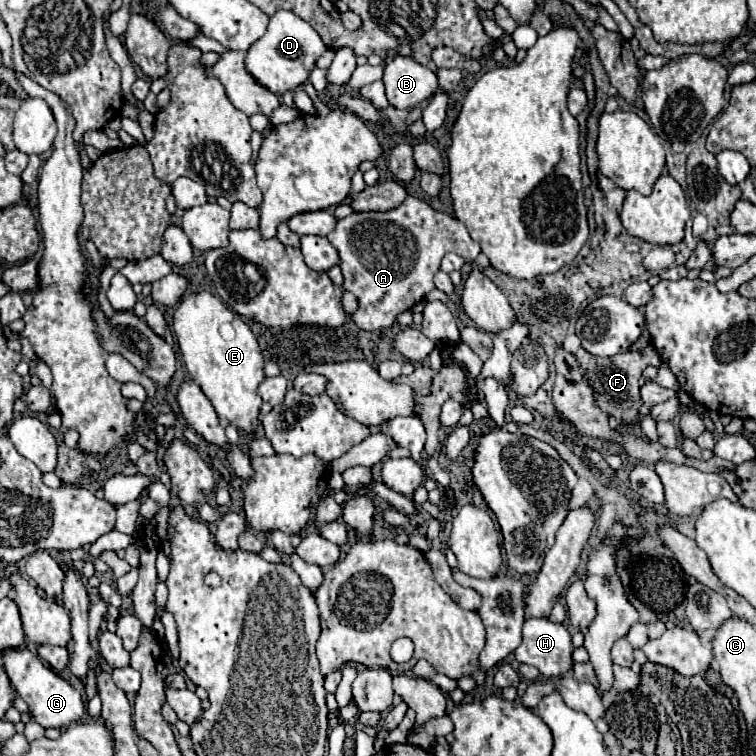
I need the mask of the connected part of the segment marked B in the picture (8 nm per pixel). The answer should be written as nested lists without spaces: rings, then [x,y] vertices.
[[[394,57],[388,61],[382,81],[386,85],[388,103],[396,109],[414,109],[438,87],[436,73],[410,61],[410,57]]]

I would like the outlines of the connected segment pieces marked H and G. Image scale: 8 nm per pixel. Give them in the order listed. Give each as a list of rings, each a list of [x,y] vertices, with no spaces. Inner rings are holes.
[[[528,619],[514,657],[518,663],[534,665],[544,677],[562,677],[572,669],[572,649],[570,633],[562,623]]]
[[[26,647],[6,649],[6,653],[2,653],[2,661],[4,661],[4,669],[10,677],[12,687],[28,703],[32,719],[36,723],[40,723],[44,729],[48,729],[48,727],[64,729],[84,715],[82,695],[68,681],[64,681],[58,673],[54,673],[50,667],[46,667],[40,661],[40,657],[36,653],[32,653],[30,649],[26,649]]]

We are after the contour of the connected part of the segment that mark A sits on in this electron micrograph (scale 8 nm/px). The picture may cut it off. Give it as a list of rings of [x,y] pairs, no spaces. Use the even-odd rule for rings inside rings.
[[[412,195],[390,211],[352,213],[340,219],[336,229],[328,235],[328,241],[340,255],[340,269],[344,275],[342,287],[358,299],[358,309],[352,319],[364,331],[392,327],[398,313],[422,301],[434,289],[432,279],[446,253],[458,253],[468,261],[474,261],[480,253],[480,245],[470,239],[466,227],[458,219],[434,211],[428,203]]]

